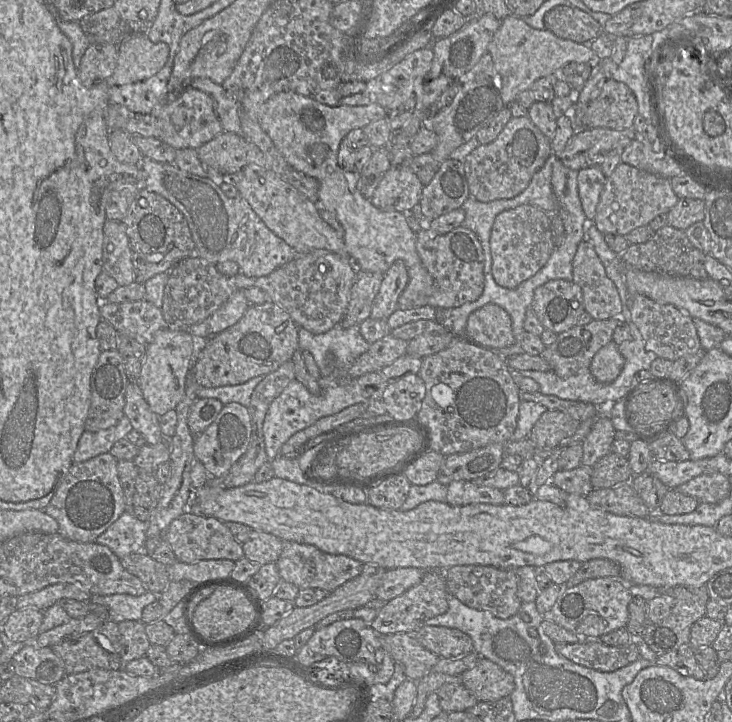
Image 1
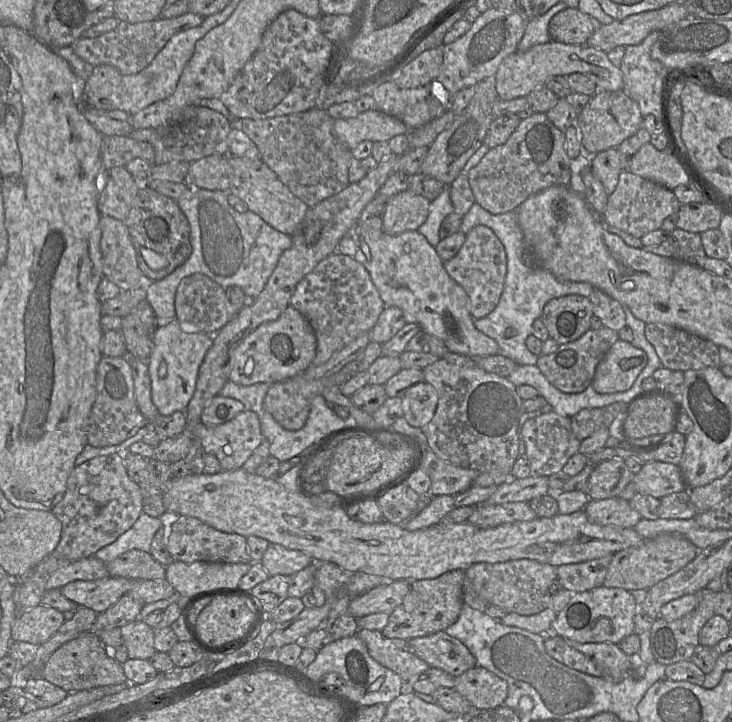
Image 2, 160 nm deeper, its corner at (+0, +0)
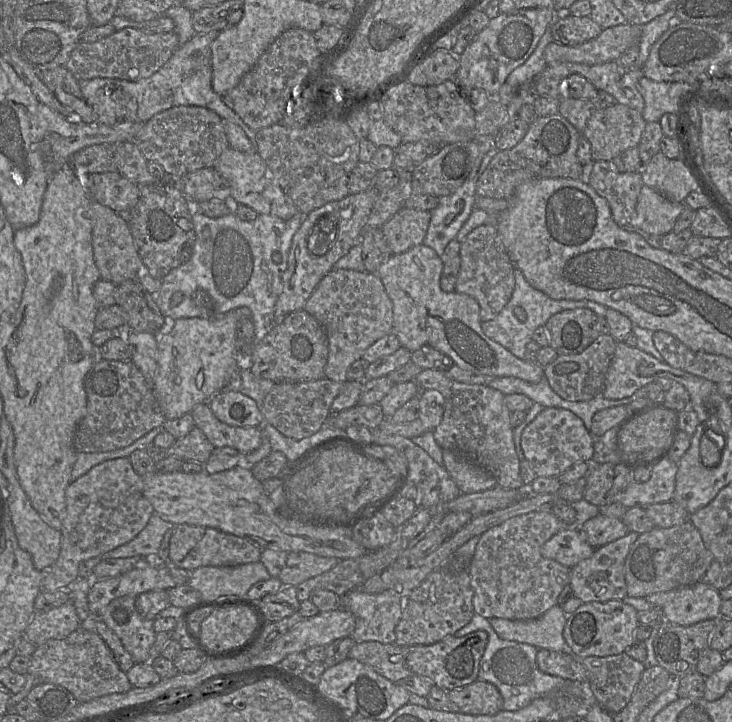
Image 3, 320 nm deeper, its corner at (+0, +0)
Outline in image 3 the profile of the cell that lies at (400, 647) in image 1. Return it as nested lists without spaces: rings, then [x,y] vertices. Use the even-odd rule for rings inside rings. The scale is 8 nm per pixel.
[[[366,641],[355,643],[349,658],[372,667],[380,675],[398,683],[413,674],[406,663],[407,648],[396,643]]]

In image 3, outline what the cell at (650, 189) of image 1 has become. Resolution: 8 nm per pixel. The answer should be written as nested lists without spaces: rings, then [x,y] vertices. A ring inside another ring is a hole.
[[[644,185],[630,218],[630,225],[652,235],[664,236],[673,231],[684,208],[684,203],[673,202]]]

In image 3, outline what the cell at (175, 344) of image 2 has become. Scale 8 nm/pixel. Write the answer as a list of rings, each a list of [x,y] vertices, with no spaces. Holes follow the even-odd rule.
[[[235,310],[223,317],[211,319],[180,318],[175,320],[172,330],[157,340],[157,370],[152,381],[157,404],[167,420],[178,419],[188,414],[200,403],[207,403],[215,394],[227,388],[239,390],[240,368],[235,351],[236,324],[242,316],[235,316]]]

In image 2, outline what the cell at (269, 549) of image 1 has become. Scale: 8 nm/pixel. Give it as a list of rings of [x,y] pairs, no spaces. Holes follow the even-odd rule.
[[[270,543],[263,554],[261,564],[270,576],[292,576],[314,563],[307,554]]]

